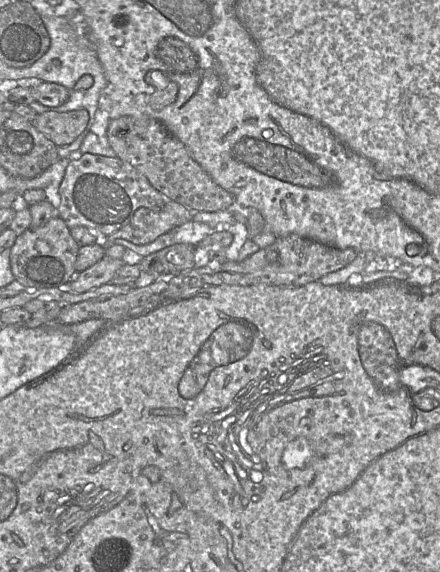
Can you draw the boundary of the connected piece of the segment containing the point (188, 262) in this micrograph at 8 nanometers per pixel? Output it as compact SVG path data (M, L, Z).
M174 244L144 256L139 263L141 277L174 275L194 268L195 246Z

